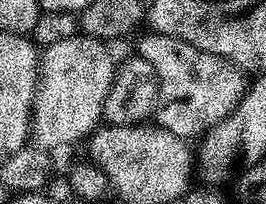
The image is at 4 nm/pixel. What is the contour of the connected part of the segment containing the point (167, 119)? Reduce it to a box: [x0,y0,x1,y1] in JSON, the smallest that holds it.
[135,30,246,138]

